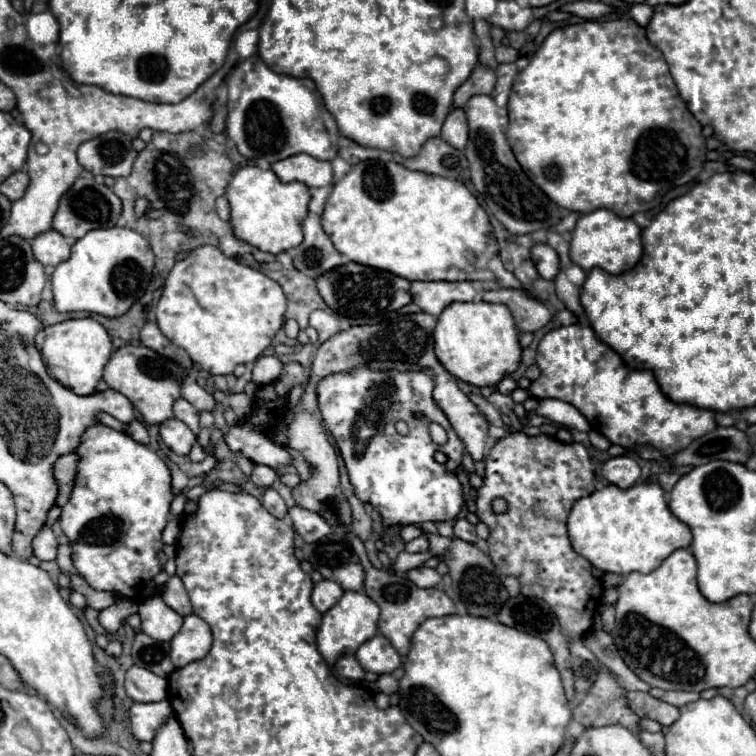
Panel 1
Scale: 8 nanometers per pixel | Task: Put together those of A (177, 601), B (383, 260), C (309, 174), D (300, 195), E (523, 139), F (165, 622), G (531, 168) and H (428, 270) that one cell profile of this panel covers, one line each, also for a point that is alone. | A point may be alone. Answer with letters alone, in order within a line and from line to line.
A
B H
C
D
E G
F

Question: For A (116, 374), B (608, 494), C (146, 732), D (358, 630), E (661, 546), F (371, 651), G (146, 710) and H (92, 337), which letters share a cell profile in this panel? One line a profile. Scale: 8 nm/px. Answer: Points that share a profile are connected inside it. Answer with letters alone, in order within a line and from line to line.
A
B E
C G
D
F
H

